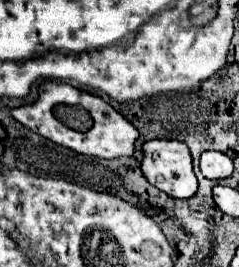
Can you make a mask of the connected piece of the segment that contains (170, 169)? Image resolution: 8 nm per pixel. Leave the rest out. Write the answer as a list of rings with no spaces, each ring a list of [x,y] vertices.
[[[150,140],[142,150],[142,172],[150,184],[170,198],[186,200],[196,194],[198,180],[186,144],[178,140]]]

